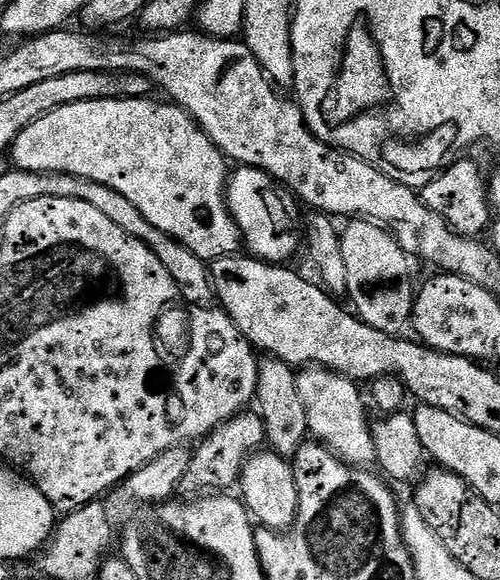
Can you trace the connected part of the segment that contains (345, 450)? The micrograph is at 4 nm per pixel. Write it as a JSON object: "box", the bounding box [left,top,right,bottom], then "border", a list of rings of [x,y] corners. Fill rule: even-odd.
{"box":[297,368,375,467],"border":[[[303,368],[298,371],[298,376],[297,392],[301,392],[301,404],[305,404],[305,420],[310,437],[322,442],[347,465],[370,467],[375,462],[375,445],[371,426],[367,422],[367,410],[359,395],[360,387],[334,370]]]}

